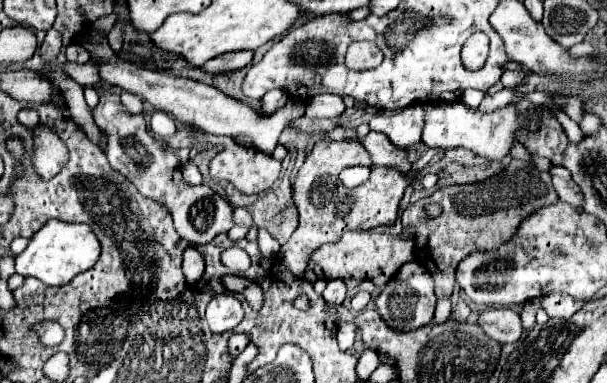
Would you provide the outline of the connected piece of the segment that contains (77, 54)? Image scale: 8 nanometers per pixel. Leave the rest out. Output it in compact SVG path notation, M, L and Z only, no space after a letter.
M70 44L68 48L66 48L66 58L70 60L70 62L86 62L86 50L80 46L80 44Z

